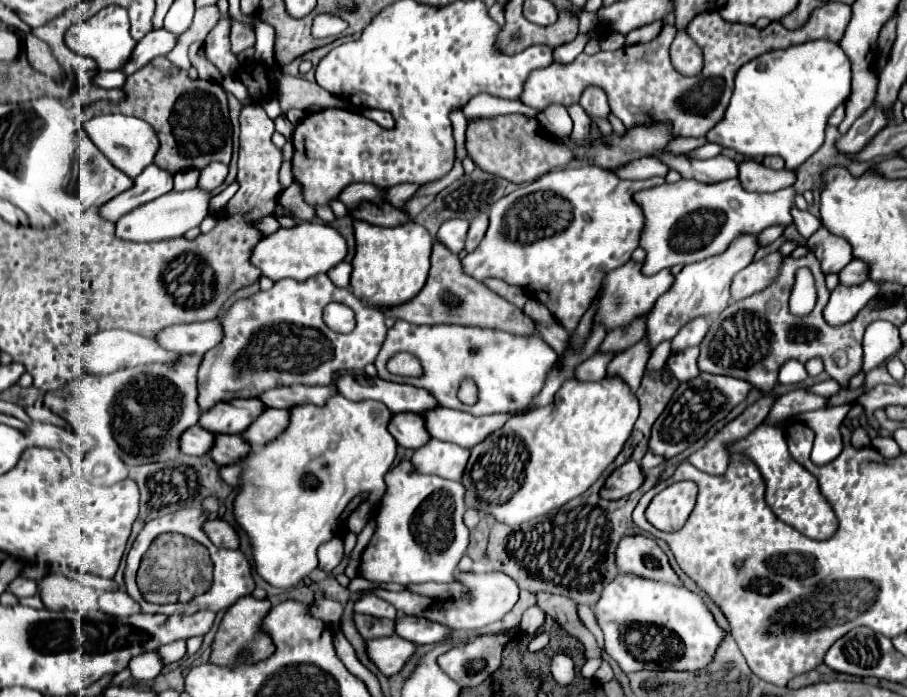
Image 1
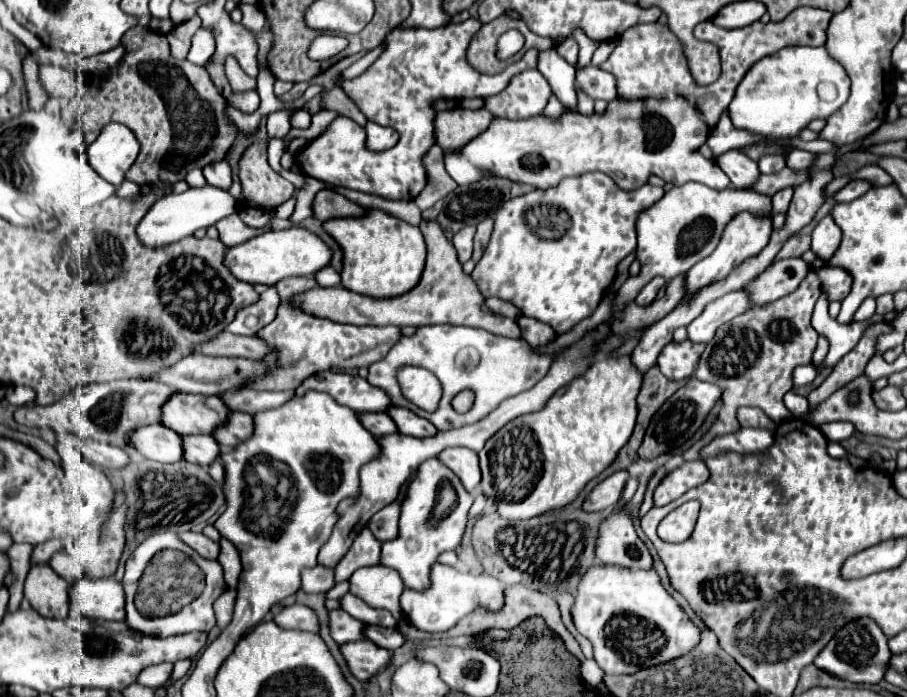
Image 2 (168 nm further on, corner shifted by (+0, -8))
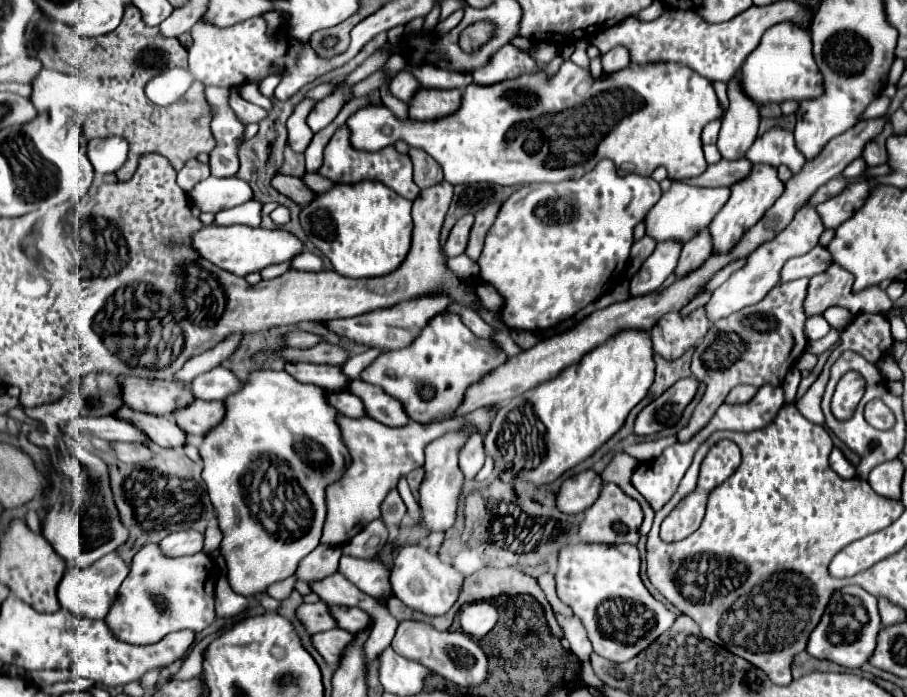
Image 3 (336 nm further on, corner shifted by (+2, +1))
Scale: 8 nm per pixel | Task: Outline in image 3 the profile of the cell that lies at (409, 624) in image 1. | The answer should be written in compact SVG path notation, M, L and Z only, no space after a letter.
M330 605L330 615L334 617L334 621L336 621L336 625L340 629L350 631L352 635L358 633L358 631L362 631L362 629L366 629L372 623L370 615L366 615L366 611L362 611L358 607L338 607L338 605Z

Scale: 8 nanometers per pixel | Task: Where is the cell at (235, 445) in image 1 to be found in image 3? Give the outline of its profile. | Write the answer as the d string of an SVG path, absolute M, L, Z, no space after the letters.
M118 407L114 411L114 417L138 427L152 443L160 447L176 447L180 449L186 443L186 433L168 417L152 415L144 411L136 411L130 407Z

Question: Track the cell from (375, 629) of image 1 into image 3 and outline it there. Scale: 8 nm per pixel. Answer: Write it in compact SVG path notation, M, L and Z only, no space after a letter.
M318 601L314 605L306 605L302 603L296 609L296 617L300 619L300 623L304 625L304 629L308 633L320 633L320 631L328 631L334 629L334 619L330 619L328 615L328 605Z

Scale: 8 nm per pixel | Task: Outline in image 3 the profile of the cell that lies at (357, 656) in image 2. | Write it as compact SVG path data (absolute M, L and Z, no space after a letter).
M336 627L336 629L312 635L312 645L324 657L324 661L334 669L346 643L350 643L350 639L352 639L352 635L348 631L342 631Z

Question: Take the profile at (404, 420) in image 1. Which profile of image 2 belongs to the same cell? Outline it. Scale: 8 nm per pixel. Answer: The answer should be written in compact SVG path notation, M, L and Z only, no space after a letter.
M378 412L378 414L362 414L360 420L364 420L364 426L366 426L374 436L378 436L378 438L398 432L394 420L392 420L388 414L382 414L382 412Z

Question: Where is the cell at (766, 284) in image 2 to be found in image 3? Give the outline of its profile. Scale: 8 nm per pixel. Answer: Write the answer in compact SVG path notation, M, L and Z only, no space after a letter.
M818 245L810 253L790 259L786 263L786 267L782 269L782 281L792 281L792 279L800 279L800 277L810 279L818 273L824 273L832 263L834 263L834 259L832 259L830 251L822 245Z

